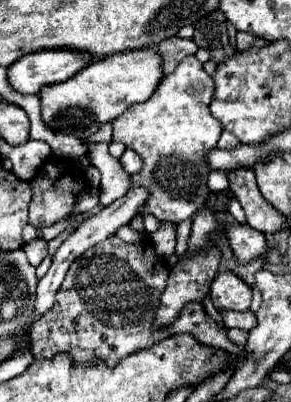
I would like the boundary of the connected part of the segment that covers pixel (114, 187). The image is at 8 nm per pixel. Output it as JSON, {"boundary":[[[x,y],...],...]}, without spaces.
{"boundary":[[[88,144],[88,152],[92,156],[92,164],[102,174],[100,186],[104,186],[104,192],[100,194],[100,202],[108,206],[130,190],[132,176],[124,170],[118,158],[108,154],[108,144]]]}

